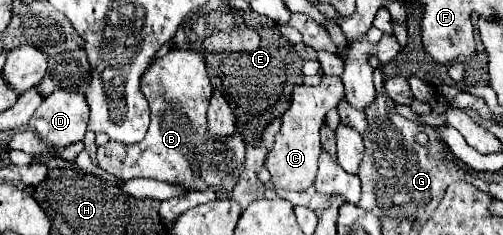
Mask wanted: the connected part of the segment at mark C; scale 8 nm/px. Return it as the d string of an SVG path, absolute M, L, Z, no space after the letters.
M325 75L319 85L295 85L291 95L291 105L281 117L281 131L275 137L273 147L265 155L265 167L271 173L271 185L289 191L305 191L313 185L317 175L317 157L321 151L319 127L325 121L329 109L337 107L343 99L341 77Z

